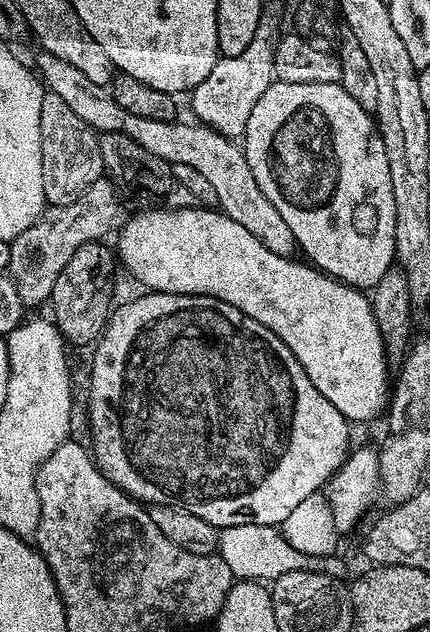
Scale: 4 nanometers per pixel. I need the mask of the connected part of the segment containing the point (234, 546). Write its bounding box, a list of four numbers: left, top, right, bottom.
[217,525,347,583]

